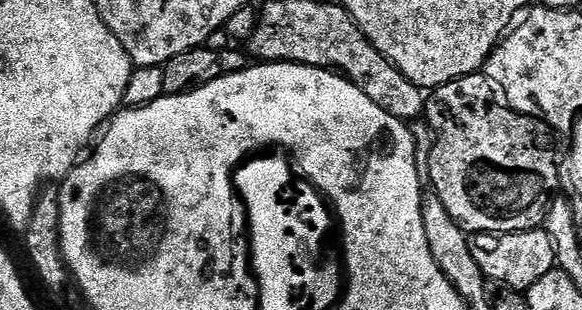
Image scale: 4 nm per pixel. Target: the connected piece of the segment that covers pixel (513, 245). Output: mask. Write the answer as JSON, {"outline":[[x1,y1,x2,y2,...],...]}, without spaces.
{"outline":[[543,228,538,230,522,230,521,232,505,232,504,234,470,235,473,260,477,260,477,268,492,283,507,286,511,290,526,292,530,286,537,284,545,272,556,269,555,242]]}

